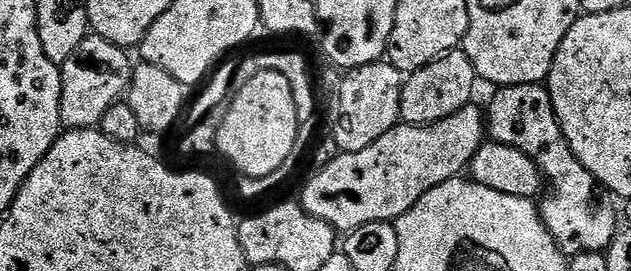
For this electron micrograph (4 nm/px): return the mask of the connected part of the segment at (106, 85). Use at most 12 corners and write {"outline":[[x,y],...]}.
{"outline":[[94,33],[59,67],[61,124],[98,128],[130,54]]}

